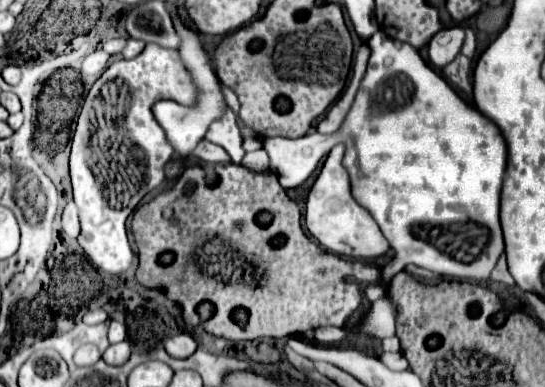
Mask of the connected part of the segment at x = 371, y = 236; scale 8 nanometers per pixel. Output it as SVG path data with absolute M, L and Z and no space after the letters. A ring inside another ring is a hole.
M339 143L331 149L327 155L323 169L319 177L315 179L309 197L307 197L307 213L305 213L305 225L309 233L325 245L329 251L353 259L371 259L371 257L381 257L387 249L389 243L383 237L381 229L377 227L375 219L367 209L363 209L351 195L351 181L349 173L343 167L343 155L345 155L345 145Z

